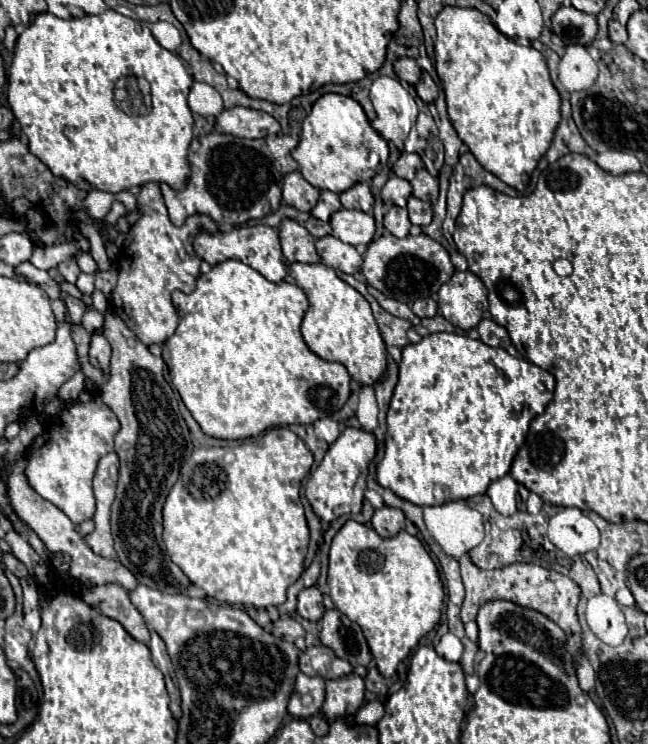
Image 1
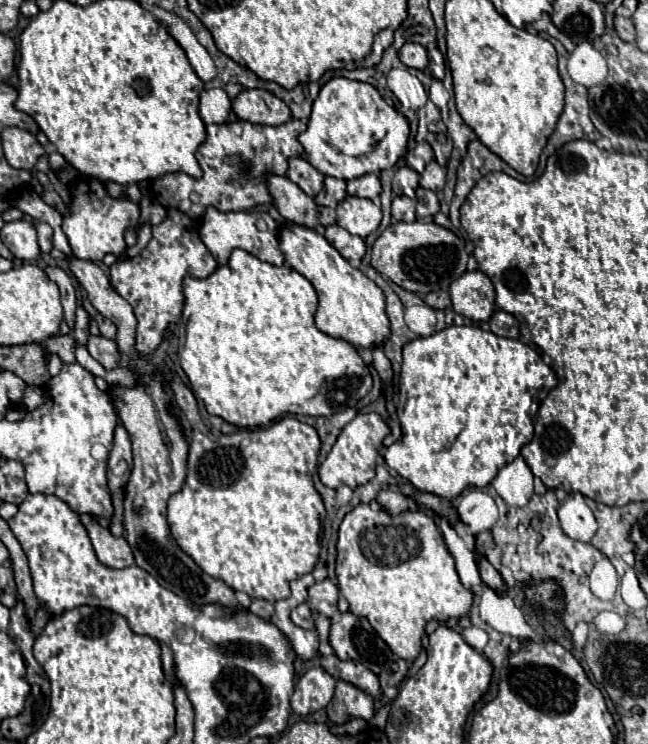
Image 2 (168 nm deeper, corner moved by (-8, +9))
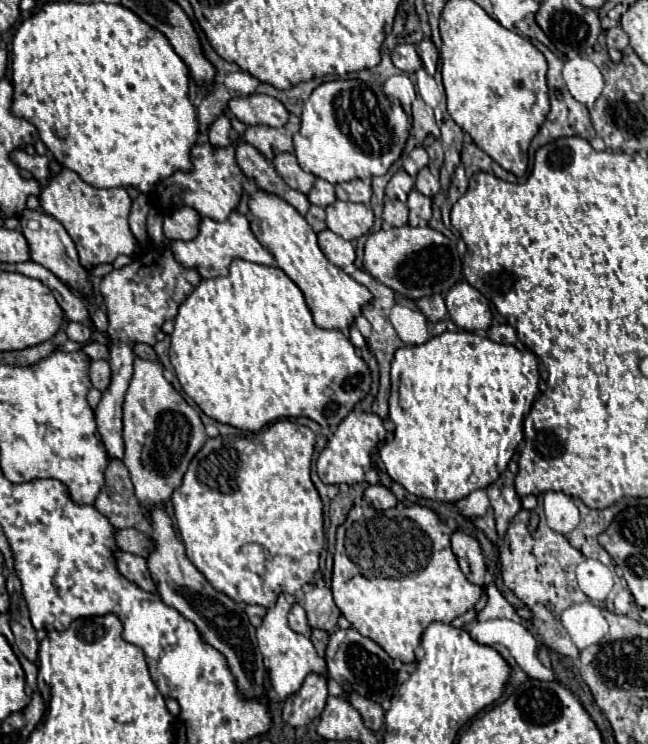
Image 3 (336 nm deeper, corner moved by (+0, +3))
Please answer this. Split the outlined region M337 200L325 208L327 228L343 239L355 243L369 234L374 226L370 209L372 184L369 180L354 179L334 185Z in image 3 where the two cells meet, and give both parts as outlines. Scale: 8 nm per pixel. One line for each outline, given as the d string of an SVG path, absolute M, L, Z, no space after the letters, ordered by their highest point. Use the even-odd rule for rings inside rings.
M354 179L334 185L337 200L352 201L370 206L372 184L369 180Z
M335 200L325 212L327 228L352 243L366 237L374 226L373 210L361 203Z

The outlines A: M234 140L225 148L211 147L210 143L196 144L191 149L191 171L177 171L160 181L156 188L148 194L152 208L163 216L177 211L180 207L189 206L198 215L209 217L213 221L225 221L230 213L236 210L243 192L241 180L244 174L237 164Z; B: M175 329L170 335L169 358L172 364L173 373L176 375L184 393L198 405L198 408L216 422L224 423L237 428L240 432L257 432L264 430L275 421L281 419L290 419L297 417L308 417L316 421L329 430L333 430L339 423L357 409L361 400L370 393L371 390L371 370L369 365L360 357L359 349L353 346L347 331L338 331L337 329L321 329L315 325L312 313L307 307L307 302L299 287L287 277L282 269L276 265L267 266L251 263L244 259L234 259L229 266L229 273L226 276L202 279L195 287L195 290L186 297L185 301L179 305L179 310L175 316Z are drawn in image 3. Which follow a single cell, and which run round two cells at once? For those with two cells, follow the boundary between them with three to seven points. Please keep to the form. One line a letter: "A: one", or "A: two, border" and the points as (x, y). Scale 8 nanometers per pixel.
A: one
B: one

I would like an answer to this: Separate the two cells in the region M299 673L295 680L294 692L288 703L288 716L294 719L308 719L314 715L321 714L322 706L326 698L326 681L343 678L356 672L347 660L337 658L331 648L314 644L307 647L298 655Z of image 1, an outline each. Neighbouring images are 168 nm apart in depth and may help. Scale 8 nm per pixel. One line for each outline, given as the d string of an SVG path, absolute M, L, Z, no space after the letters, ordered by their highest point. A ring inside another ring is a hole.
M314 644L298 655L300 672L306 676L320 676L325 681L343 678L356 672L347 660L337 658L331 648Z
M299 671L288 703L289 718L308 719L321 714L325 698L326 681L320 676L306 676Z

